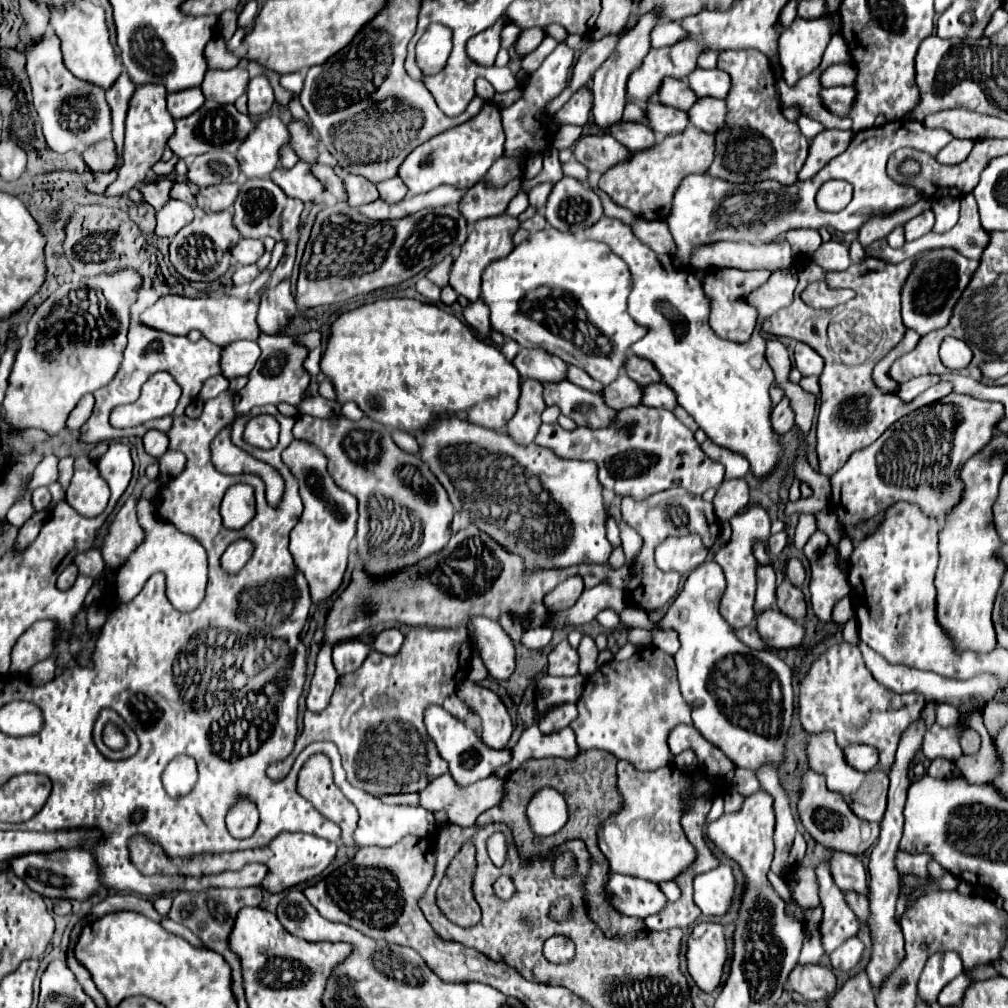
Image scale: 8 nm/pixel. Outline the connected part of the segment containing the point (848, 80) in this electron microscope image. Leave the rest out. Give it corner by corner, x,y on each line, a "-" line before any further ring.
852,63
834,65
834,67
828,67
828,71
822,73
822,85
824,87
852,85
854,81
856,81
856,65
852,65

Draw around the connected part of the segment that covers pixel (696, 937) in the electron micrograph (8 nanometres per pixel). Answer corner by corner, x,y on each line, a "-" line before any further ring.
698,923
688,939
688,973
704,993
712,993
722,979
728,961
724,927
718,923

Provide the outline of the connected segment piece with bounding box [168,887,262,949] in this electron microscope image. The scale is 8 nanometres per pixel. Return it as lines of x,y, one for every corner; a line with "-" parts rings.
246,887
246,889
208,889
202,893
178,893
172,899
172,907
168,919
190,927
208,949
222,949
228,945
228,933
236,919
236,913
244,905
260,905
262,891
260,887

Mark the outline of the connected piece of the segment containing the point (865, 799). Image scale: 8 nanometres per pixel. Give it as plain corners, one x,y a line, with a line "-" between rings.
820,733
820,735
810,735
806,755
810,759
810,769
826,777
828,789
840,793
846,803
850,805
852,811
864,821
880,821
886,811
886,793
888,793
888,775
884,769
874,769
874,771
856,771
848,765
844,759
844,751
836,745
832,733

